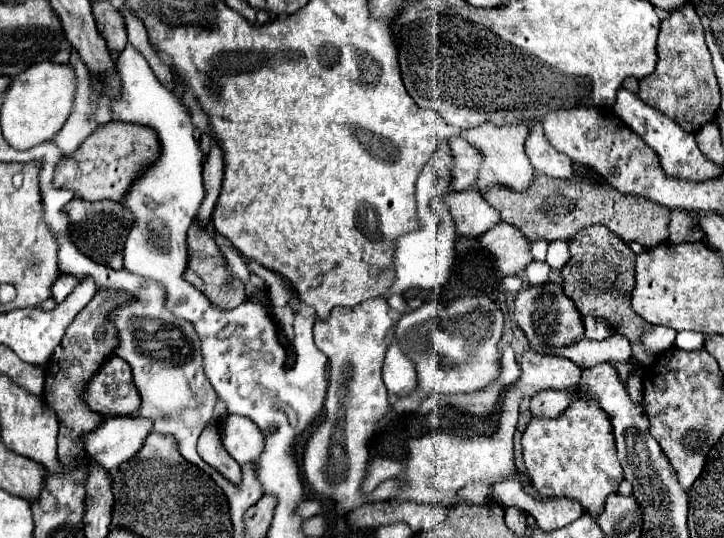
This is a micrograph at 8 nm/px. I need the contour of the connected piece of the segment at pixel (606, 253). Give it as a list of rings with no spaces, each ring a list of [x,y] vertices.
[[[602,224],[582,228],[578,234],[574,234],[574,238],[570,238],[568,244],[572,256],[570,262],[566,262],[566,266],[562,268],[564,294],[576,304],[580,314],[602,316],[618,334],[628,336],[632,344],[632,356],[644,366],[650,366],[654,362],[654,356],[650,356],[640,342],[642,332],[650,328],[650,324],[630,308],[630,290],[634,286],[636,254],[622,238],[618,238],[612,230],[608,230]]]

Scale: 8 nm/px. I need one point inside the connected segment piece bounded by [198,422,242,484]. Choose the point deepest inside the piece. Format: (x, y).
(210, 449)

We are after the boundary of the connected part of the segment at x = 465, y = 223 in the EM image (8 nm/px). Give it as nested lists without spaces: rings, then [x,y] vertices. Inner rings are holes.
[[[478,190],[450,192],[442,198],[454,218],[460,236],[478,238],[480,234],[490,230],[490,226],[500,222],[498,210],[494,210]]]

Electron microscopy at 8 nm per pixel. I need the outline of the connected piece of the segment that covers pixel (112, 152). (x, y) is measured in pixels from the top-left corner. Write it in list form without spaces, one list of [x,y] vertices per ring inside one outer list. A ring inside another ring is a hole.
[[[110,121],[104,126],[98,126],[74,154],[64,156],[58,162],[52,182],[58,188],[72,190],[74,196],[82,200],[120,200],[130,188],[130,182],[144,170],[146,164],[158,156],[158,150],[158,138],[154,130],[148,130],[146,126]]]

